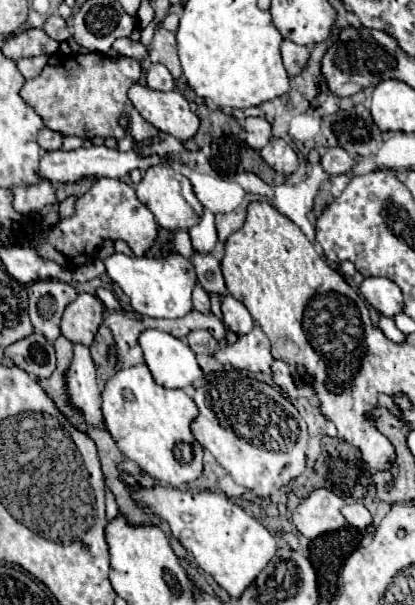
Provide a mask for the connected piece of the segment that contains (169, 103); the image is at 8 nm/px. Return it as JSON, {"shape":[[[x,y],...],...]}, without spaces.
{"shape":[[[132,84],[128,98],[144,120],[182,142],[190,140],[198,132],[200,120],[178,90],[156,92],[142,84]]]}

